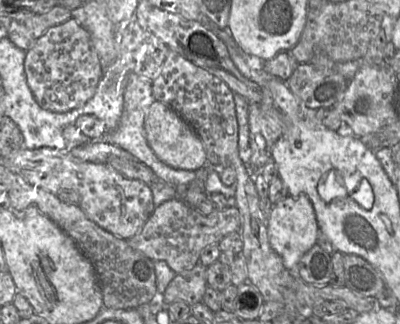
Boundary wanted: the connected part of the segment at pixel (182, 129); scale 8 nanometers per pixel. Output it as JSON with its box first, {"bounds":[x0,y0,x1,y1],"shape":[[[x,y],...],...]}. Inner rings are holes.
{"bounds":[144,101,206,170],"shape":[[[154,101],[144,116],[144,131],[148,145],[160,161],[183,170],[199,170],[206,165],[206,154],[202,142],[194,129],[167,104]]]}

